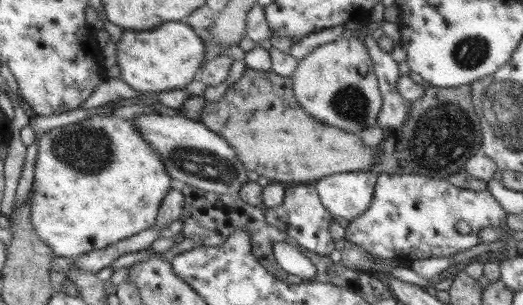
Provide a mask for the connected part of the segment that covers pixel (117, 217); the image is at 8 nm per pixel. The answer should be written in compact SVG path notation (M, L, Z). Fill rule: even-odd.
M113 113L95 115L80 123L42 132L36 142L38 154L33 187L29 193L30 221L38 237L55 255L67 257L65 259L69 262L155 225L158 208L175 185L158 153L150 149L138 129L134 129L134 122Z

